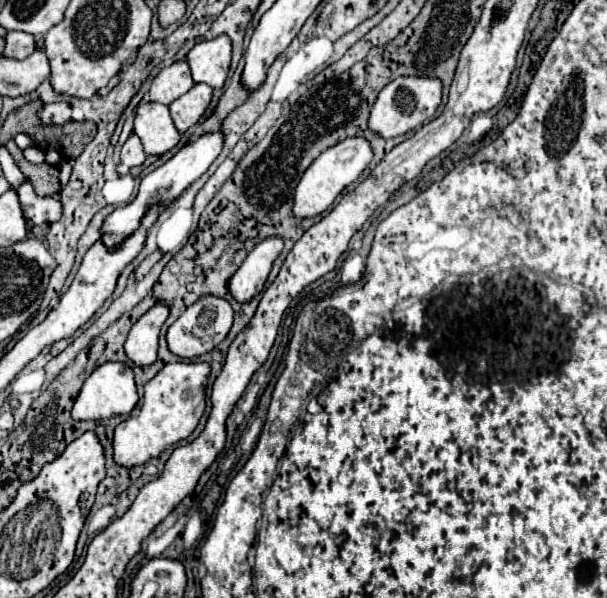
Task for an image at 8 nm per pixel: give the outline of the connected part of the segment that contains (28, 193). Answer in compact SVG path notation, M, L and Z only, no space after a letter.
M28 181L24 185L20 185L16 189L16 193L20 197L24 217L28 221L42 225L42 223L54 223L62 217L62 203L60 203L58 195L40 197L34 193L34 187Z

